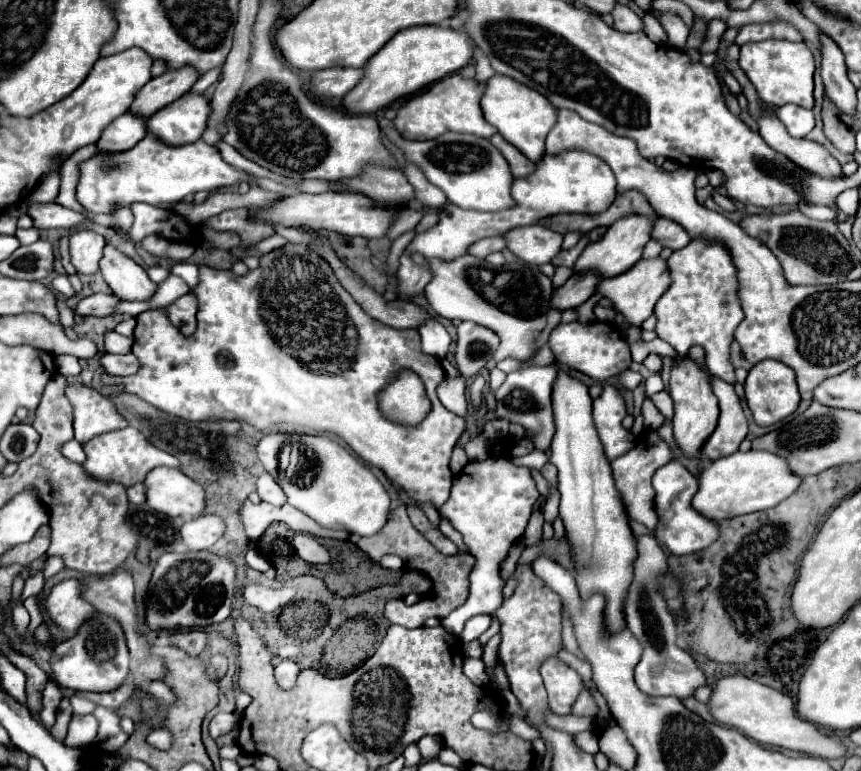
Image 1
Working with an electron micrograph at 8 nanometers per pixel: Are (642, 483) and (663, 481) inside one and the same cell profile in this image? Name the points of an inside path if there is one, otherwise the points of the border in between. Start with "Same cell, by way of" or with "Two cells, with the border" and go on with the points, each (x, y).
Two cells, with the border (654, 533), (659, 522), (659, 516), (655, 505), (655, 490), (652, 486), (652, 478), (658, 468), (669, 464), (675, 459)

